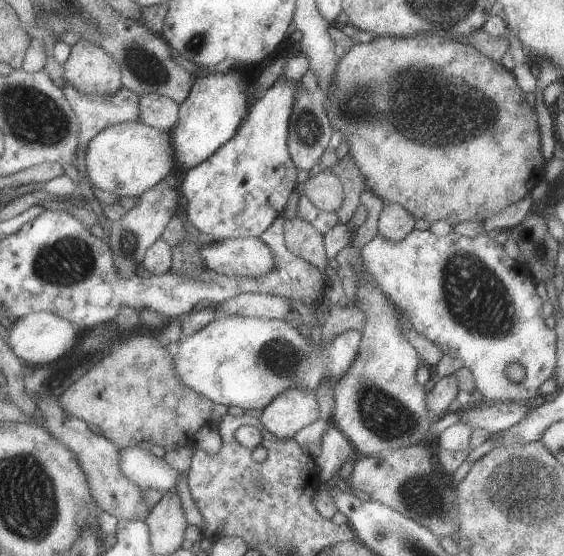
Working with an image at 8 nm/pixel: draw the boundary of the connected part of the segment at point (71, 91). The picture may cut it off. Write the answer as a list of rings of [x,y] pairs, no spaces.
[[[65,80],[63,86],[63,92],[73,111],[77,113],[79,117],[79,125],[81,125],[81,131],[79,131],[79,153],[77,153],[77,171],[82,174],[88,182],[90,182],[86,171],[86,150],[88,144],[93,140],[93,137],[107,129],[117,125],[117,123],[126,123],[141,120],[141,97],[129,89],[122,88],[120,93],[113,96],[105,95],[85,95],[85,93],[79,93],[79,89],[75,89],[71,83],[67,83]]]

